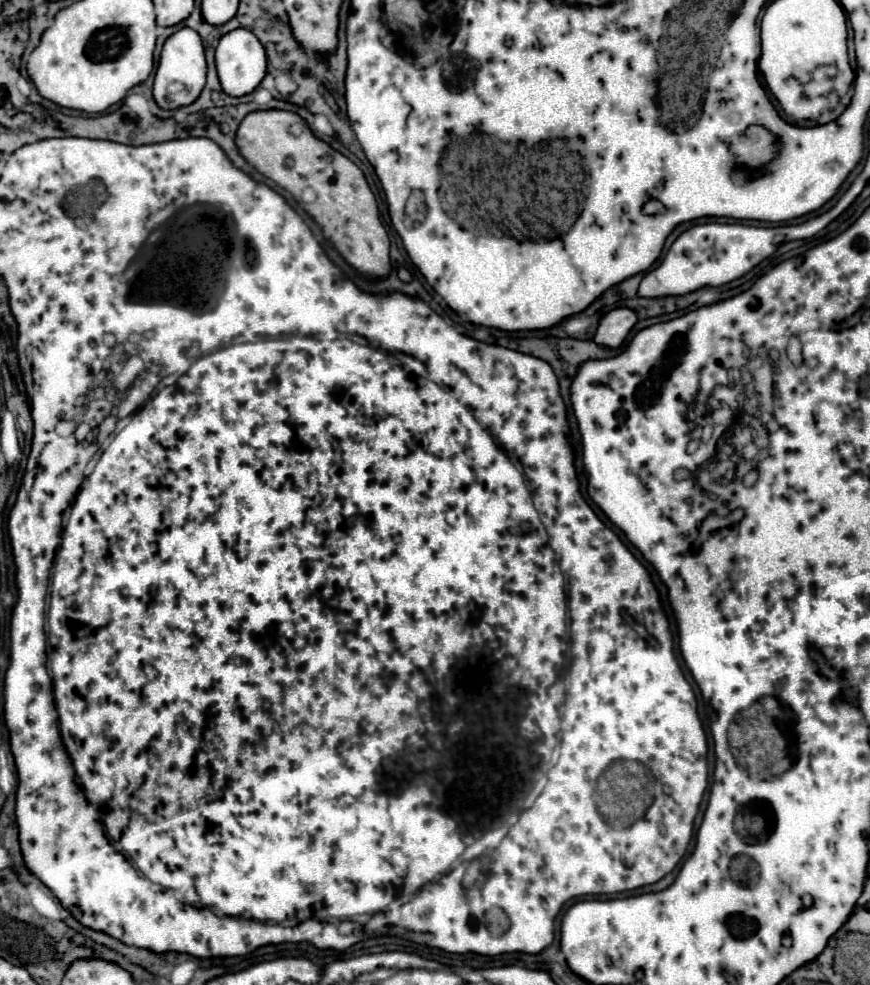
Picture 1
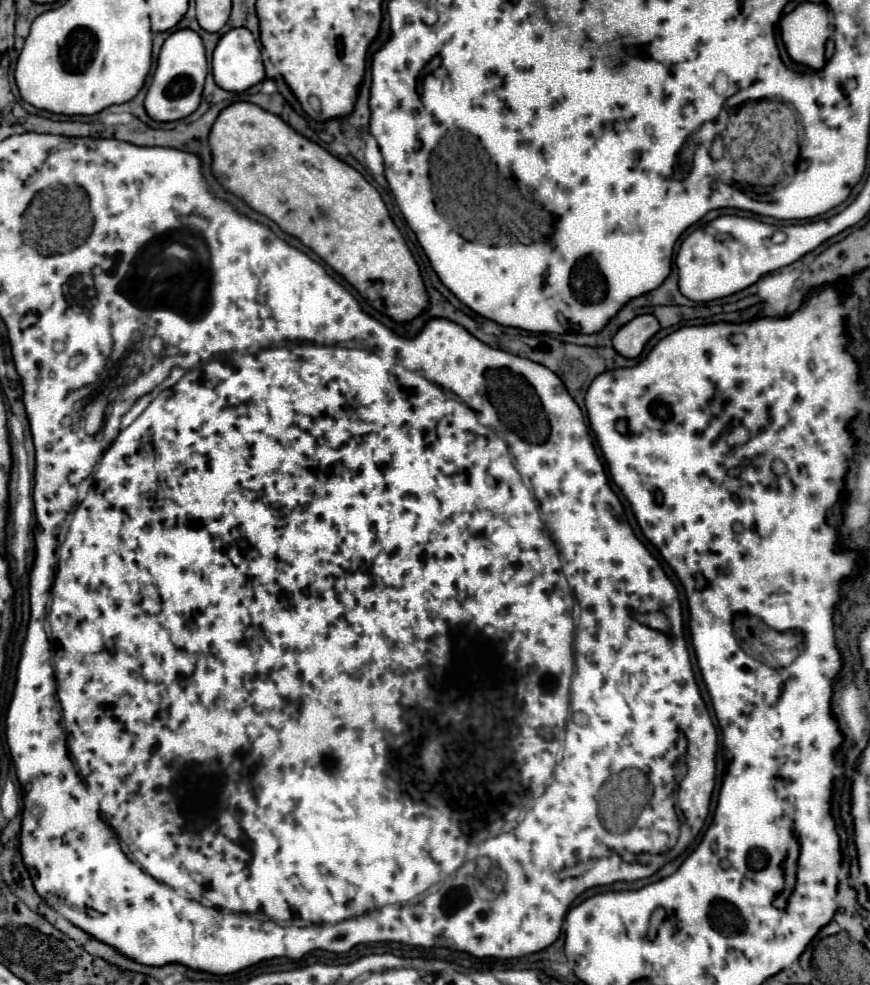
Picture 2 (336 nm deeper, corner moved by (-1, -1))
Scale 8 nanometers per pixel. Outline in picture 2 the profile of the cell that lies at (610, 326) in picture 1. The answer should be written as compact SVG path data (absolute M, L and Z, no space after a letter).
M638 315L630 323L618 329L612 337L612 347L622 357L638 357L646 345L646 341L660 329L660 323L654 315Z

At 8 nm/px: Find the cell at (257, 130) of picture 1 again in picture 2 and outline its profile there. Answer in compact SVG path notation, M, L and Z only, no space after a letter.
M246 101L232 103L218 115L210 131L210 149L214 157L214 175L228 191L242 197L254 211L270 217L282 231L298 237L338 275L342 275L360 295L366 295L368 287L378 283L380 291L376 297L376 309L380 313L398 323L404 323L414 319L428 307L424 281L410 249L406 247L404 237L390 219L380 193L356 169L296 133L278 115L272 115Z

